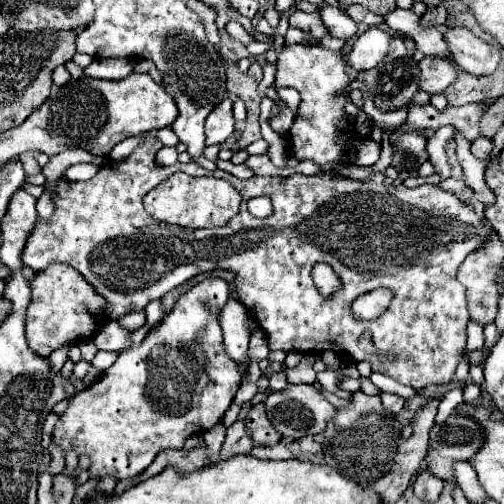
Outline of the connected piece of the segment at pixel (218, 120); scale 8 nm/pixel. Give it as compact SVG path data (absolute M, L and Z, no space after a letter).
M224 99L206 117L206 145L220 145L234 133L232 101Z

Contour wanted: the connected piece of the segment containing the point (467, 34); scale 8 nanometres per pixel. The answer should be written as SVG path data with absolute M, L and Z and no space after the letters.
M450 25L444 33L444 41L454 61L472 75L494 73L500 63L498 47L484 43L464 25Z

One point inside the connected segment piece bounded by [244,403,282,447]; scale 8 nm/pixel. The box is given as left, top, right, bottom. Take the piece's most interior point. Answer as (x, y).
(263, 434)

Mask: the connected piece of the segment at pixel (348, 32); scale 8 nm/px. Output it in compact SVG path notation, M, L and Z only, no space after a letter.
M324 5L324 7L320 7L320 15L322 15L322 21L332 37L350 39L358 31L358 25L346 15L346 11L340 11L338 7Z

